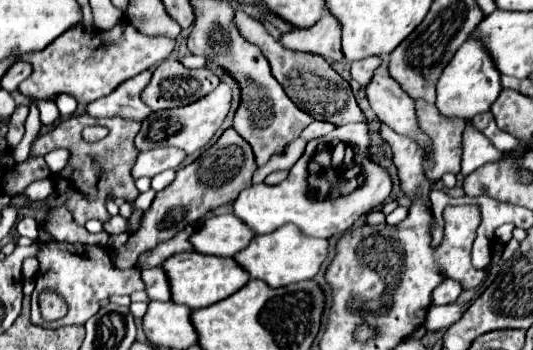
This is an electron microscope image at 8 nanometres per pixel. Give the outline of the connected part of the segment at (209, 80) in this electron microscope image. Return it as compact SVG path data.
M165 60L155 68L153 78L143 90L141 100L151 110L179 108L201 100L217 86L219 78L209 68L189 70L177 60Z

